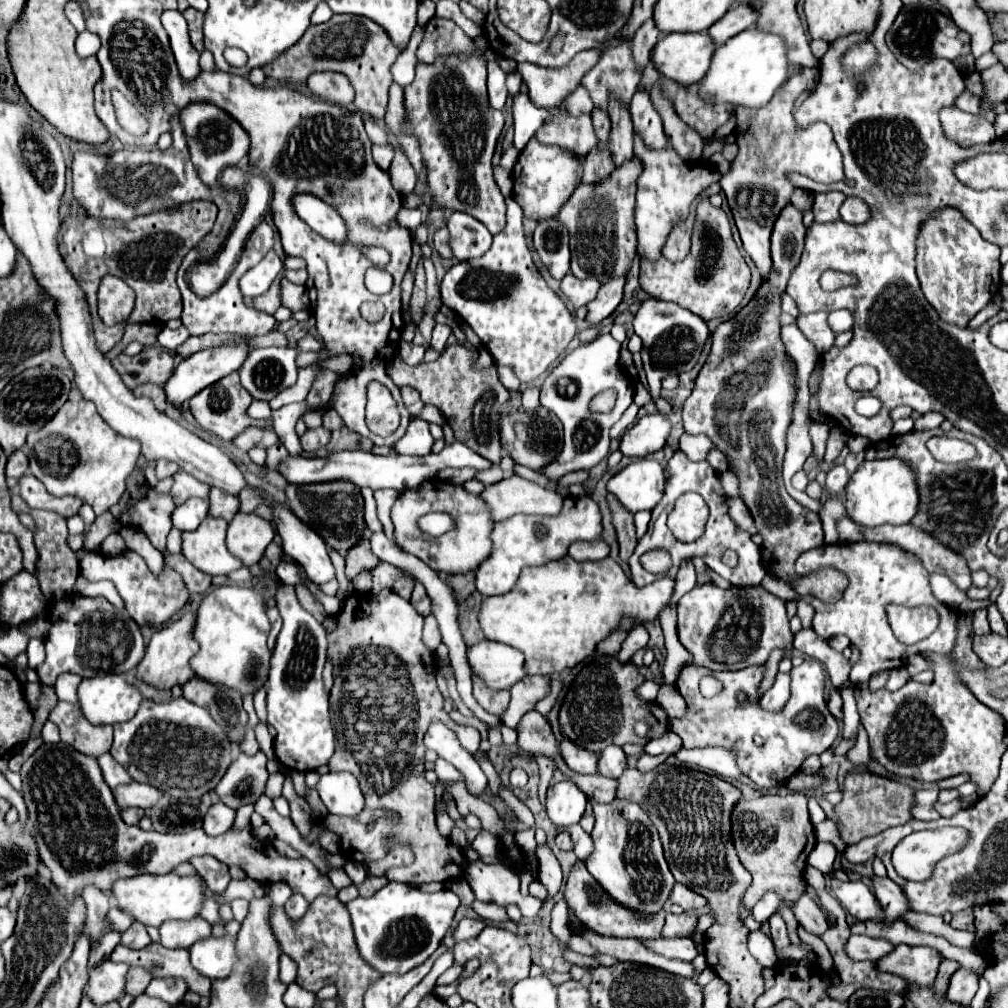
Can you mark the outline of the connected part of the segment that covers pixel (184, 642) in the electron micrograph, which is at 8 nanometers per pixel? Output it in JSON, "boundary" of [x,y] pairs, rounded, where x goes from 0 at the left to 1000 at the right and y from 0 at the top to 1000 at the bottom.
{"boundary":[[[184,608],[180,610],[176,616],[172,616],[166,624],[158,624],[156,628],[152,628],[146,644],[144,644],[144,652],[140,654],[140,658],[136,660],[134,672],[154,684],[170,684],[174,680],[182,680],[184,676],[188,676],[191,672],[191,666],[188,662],[188,654],[197,646],[197,640],[193,638],[193,634],[189,634],[189,622],[193,616],[193,608]]]}

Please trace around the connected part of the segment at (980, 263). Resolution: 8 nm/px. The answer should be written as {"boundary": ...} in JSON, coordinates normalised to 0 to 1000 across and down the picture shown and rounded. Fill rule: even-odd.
{"boundary":[[[938,205],[916,221],[910,237],[910,275],[918,297],[936,318],[959,324],[959,320],[991,291],[991,269],[991,245],[977,239],[951,209]]]}

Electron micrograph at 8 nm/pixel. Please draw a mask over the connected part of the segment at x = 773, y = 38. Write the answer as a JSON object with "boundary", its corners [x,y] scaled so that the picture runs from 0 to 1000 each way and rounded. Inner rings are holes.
{"boundary":[[[739,29],[733,35],[725,37],[721,43],[713,45],[705,57],[705,66],[701,74],[693,82],[693,94],[705,102],[723,102],[727,106],[757,106],[761,100],[765,100],[767,92],[779,82],[781,78],[781,49],[777,47],[777,39],[771,35],[761,35],[757,31]]]}

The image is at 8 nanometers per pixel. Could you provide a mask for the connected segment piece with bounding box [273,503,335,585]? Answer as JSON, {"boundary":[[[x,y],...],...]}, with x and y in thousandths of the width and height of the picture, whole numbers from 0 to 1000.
{"boundary":[[[281,499],[271,503],[271,513],[275,529],[281,535],[279,541],[283,551],[297,557],[305,572],[314,580],[332,574],[332,563],[324,551],[322,537],[305,519],[295,515],[291,507]]]}

